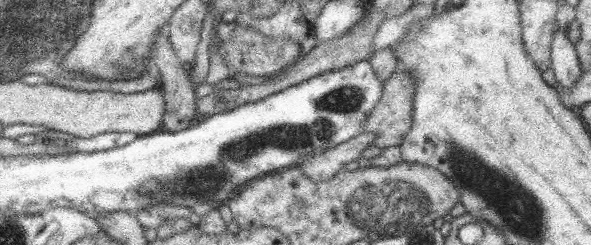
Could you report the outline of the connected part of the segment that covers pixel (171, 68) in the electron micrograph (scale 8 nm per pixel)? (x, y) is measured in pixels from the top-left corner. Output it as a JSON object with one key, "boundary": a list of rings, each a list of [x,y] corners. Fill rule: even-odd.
{"boundary":[[[168,29],[163,30],[157,37],[157,43],[153,47],[153,61],[160,67],[162,76],[160,85],[167,96],[167,114],[163,122],[163,130],[179,132],[191,128],[200,119],[198,112],[197,84],[192,78],[190,67],[183,64],[177,55],[177,49],[171,41]]]}

